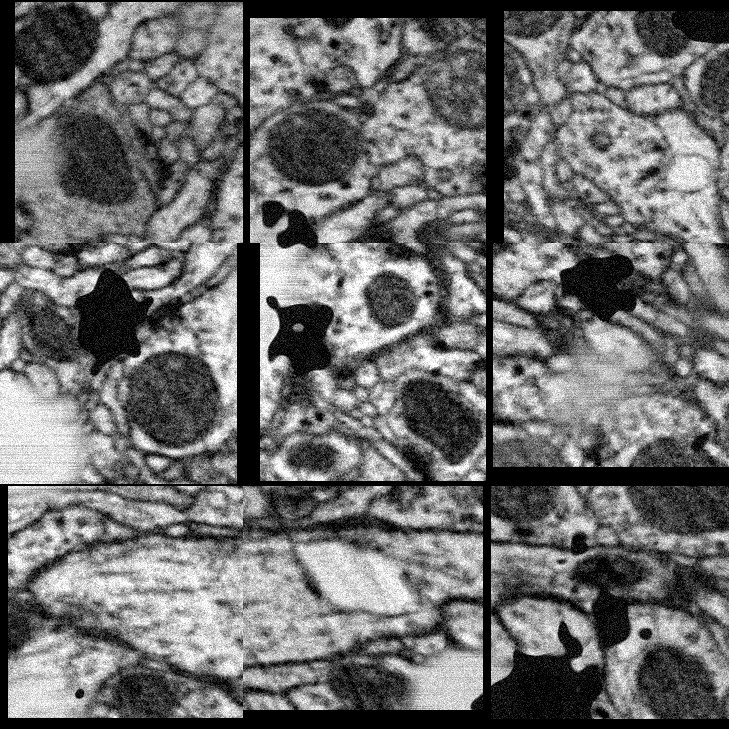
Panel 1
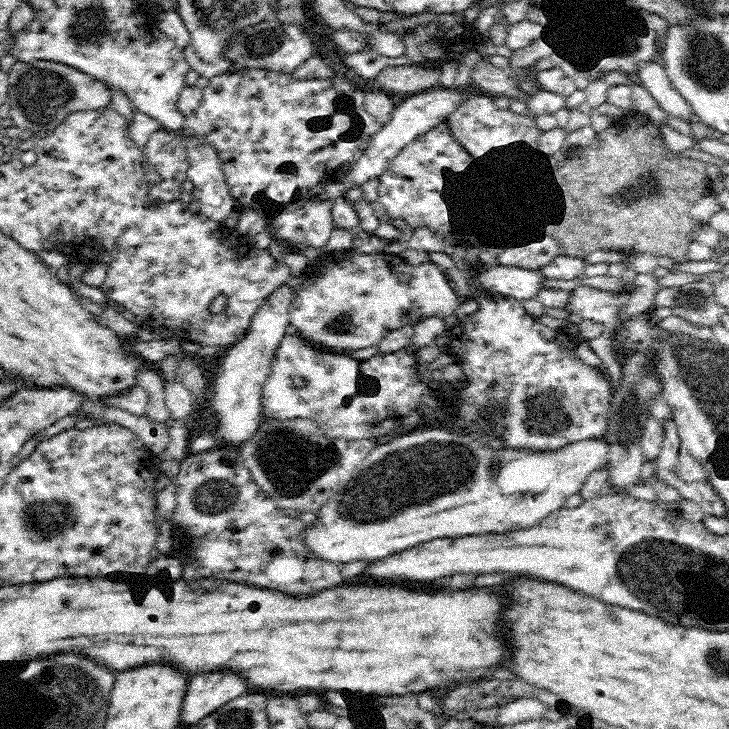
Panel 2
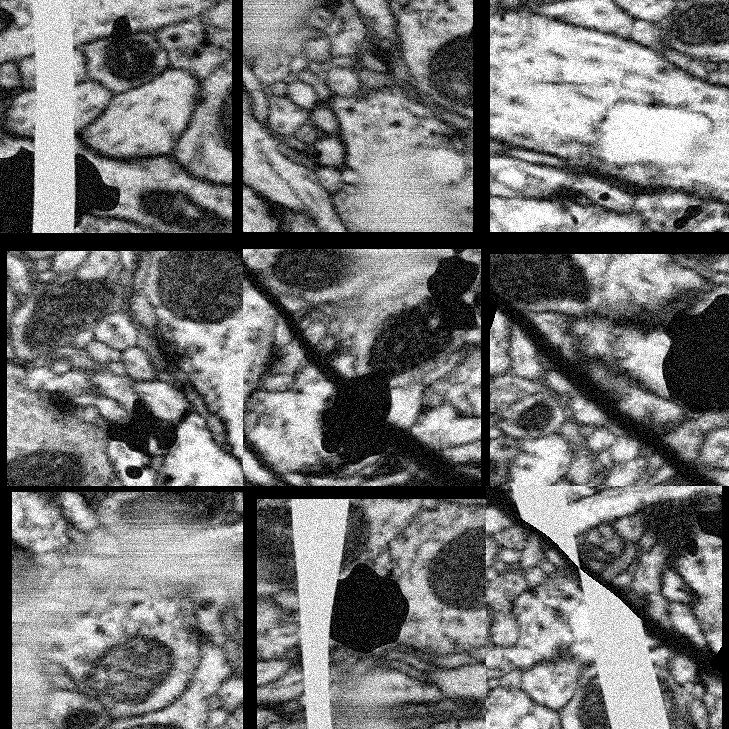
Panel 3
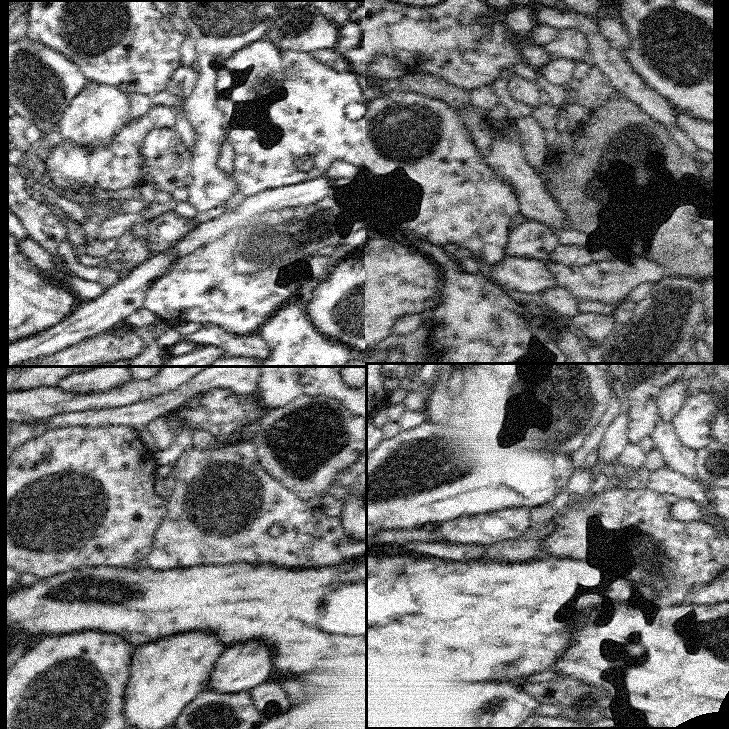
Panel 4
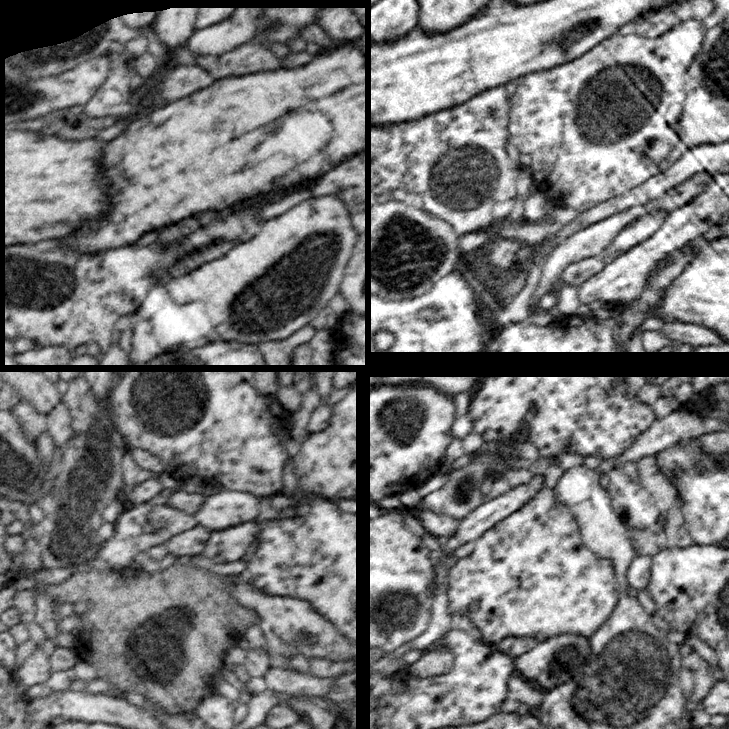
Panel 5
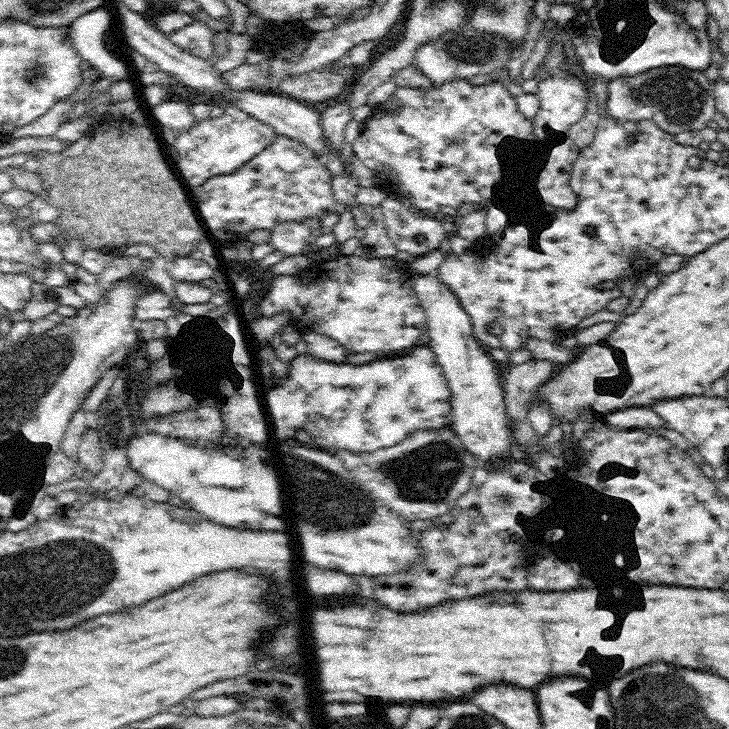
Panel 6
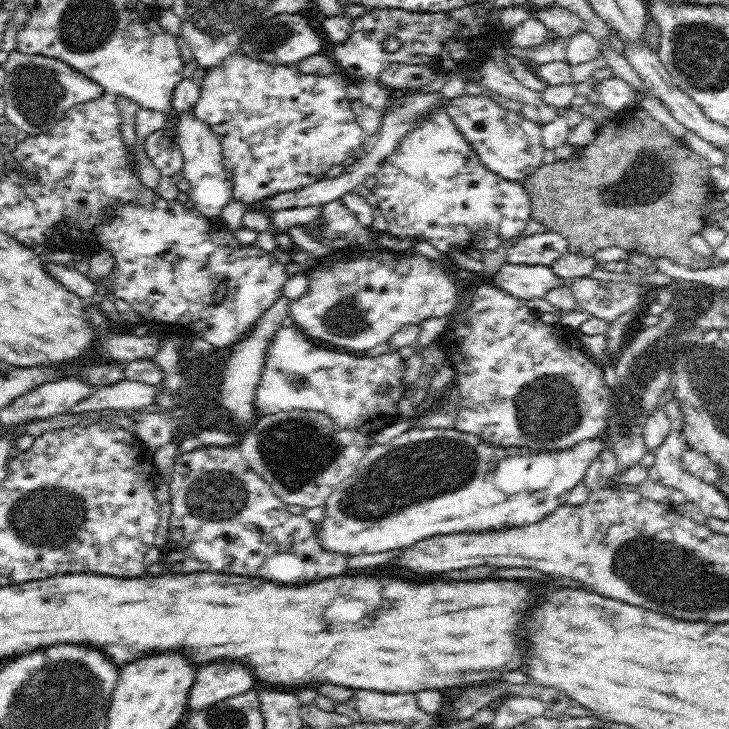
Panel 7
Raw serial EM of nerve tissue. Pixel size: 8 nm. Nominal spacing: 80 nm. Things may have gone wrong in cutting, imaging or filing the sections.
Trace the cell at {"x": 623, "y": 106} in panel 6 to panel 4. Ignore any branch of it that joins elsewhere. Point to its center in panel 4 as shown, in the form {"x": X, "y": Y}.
{"x": 41, "y": 82}

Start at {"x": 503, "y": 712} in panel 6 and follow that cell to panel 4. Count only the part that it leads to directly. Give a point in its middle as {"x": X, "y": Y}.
{"x": 243, "y": 667}

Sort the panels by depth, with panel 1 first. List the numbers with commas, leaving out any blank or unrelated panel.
1, 3, 4, 5, 7, 2, 6

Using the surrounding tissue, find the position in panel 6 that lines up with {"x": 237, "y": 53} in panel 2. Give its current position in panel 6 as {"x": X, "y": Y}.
{"x": 483, "y": 55}

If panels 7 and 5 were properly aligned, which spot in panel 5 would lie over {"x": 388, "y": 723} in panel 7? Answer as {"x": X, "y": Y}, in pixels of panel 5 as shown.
{"x": 223, "y": 44}

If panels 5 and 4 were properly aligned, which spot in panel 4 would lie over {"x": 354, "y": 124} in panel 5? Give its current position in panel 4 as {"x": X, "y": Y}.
{"x": 300, "y": 605}

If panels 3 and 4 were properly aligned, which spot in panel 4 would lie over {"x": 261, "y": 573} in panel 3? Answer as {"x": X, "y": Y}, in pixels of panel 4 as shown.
{"x": 234, "y": 468}

